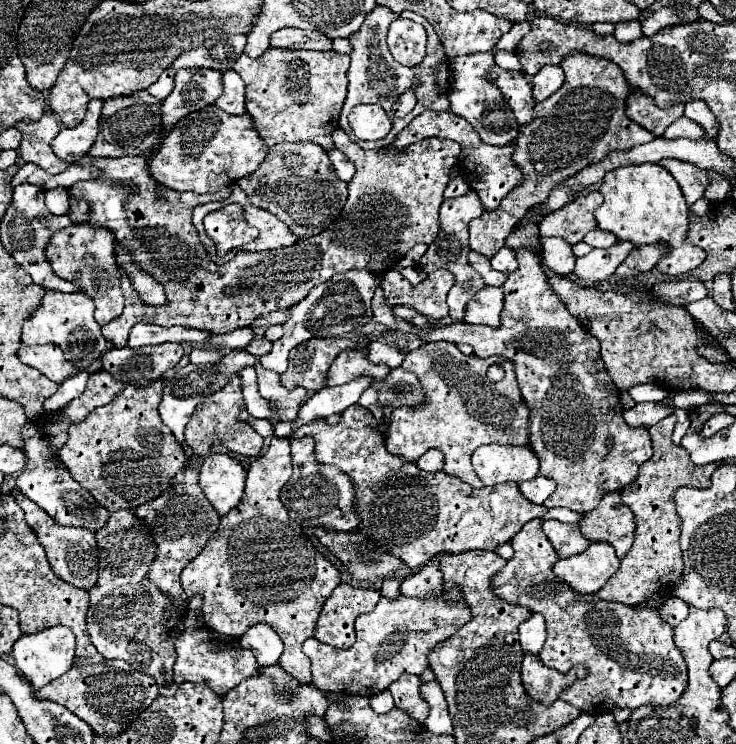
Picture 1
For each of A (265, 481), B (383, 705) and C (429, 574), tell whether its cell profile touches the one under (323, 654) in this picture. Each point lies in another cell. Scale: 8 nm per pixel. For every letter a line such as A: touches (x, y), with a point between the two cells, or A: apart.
A: touches (308, 657)
B: touches (378, 693)
C: touches (424, 596)

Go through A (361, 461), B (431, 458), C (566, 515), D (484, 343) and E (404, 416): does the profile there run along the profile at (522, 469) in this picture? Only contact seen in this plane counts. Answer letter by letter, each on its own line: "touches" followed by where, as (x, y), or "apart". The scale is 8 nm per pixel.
A: touches (500, 482)
B: apart
C: apart
D: touches (536, 457)
E: touches (486, 444)

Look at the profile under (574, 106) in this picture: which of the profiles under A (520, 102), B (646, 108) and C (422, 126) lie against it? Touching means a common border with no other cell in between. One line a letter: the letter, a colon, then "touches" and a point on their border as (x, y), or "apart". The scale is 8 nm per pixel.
A: touches (532, 116)
B: touches (635, 121)
C: touches (516, 164)

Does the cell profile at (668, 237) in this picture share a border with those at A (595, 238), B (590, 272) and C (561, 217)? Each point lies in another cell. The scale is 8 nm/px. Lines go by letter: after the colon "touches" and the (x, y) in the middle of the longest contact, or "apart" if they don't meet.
A: touches (608, 231)
B: touches (628, 241)
C: touches (597, 207)

